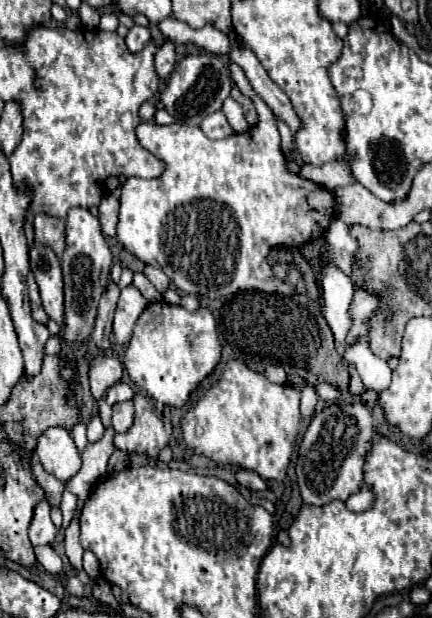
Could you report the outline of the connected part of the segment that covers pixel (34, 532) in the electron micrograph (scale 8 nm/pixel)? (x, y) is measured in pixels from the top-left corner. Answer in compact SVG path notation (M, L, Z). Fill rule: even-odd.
M46 499L34 509L34 519L30 523L28 535L30 535L32 545L46 545L46 543L54 541L56 527L50 521L50 505Z

